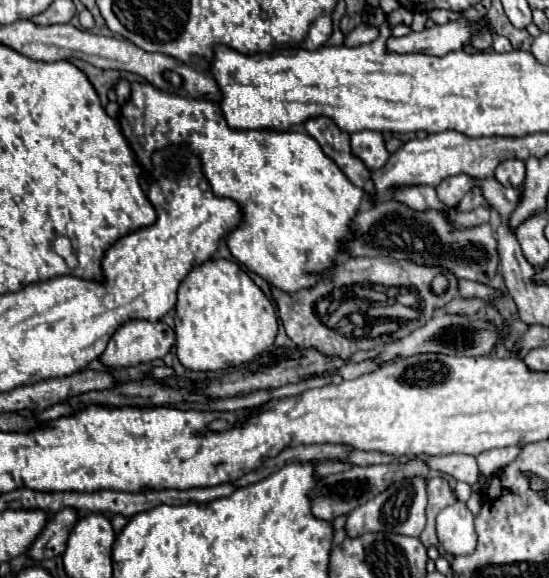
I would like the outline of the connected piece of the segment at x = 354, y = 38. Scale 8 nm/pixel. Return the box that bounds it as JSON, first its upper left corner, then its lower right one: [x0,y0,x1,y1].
[344,24,379,47]

